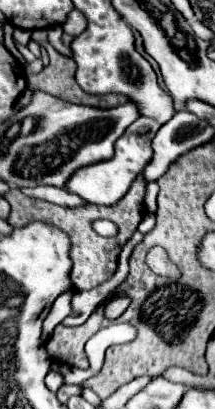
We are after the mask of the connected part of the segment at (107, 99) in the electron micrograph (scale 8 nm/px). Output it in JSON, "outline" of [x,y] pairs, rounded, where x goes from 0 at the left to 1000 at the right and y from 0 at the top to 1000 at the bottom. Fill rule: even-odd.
{"outline":[[[200,108],[219,117],[233,152],[177,181],[126,183],[130,210],[153,215],[153,191],[167,188],[172,220],[265,235],[284,244],[321,244],[340,254],[414,254],[414,259],[451,259],[451,264],[526,264],[553,254],[581,254],[591,240],[553,235],[553,230],[507,230],[507,235],[433,235],[433,230],[395,230],[395,220],[377,220],[358,210],[349,196],[349,147],[284,137],[237,108]]]}

